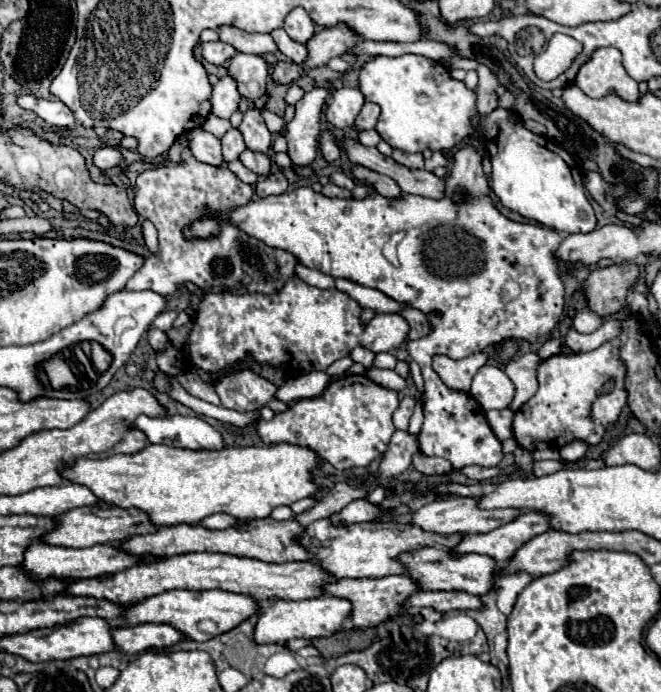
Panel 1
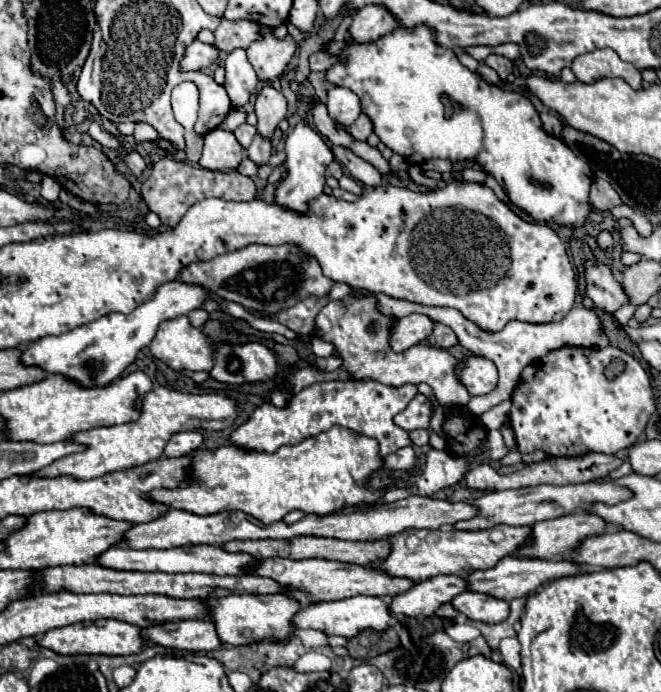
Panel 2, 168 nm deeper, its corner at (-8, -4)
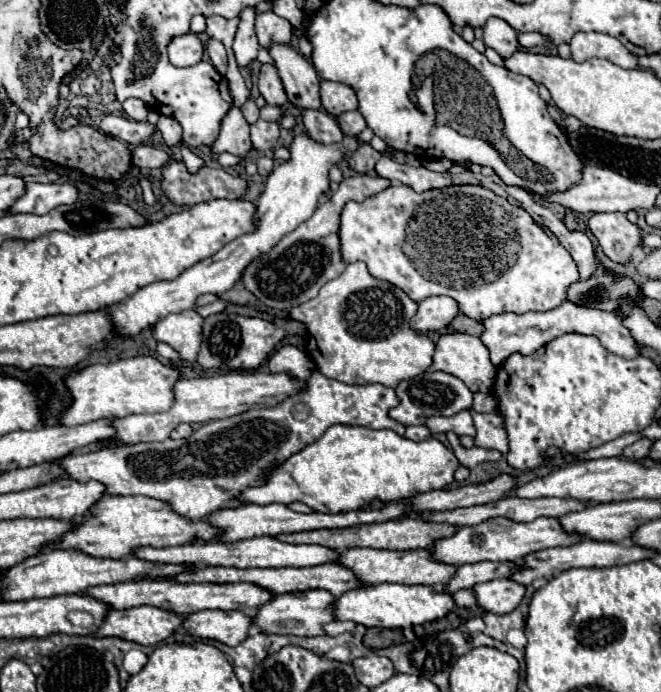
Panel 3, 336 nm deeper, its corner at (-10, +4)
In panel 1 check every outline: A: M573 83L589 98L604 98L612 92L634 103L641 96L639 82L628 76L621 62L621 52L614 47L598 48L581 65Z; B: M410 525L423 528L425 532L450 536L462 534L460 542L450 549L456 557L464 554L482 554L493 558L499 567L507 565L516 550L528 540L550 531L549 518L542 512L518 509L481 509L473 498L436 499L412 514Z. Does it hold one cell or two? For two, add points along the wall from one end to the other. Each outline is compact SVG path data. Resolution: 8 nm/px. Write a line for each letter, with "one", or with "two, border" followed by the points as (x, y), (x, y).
A: one
B: two, border (521, 511), (510, 521), (502, 523), (489, 531), (477, 531), (463, 535)

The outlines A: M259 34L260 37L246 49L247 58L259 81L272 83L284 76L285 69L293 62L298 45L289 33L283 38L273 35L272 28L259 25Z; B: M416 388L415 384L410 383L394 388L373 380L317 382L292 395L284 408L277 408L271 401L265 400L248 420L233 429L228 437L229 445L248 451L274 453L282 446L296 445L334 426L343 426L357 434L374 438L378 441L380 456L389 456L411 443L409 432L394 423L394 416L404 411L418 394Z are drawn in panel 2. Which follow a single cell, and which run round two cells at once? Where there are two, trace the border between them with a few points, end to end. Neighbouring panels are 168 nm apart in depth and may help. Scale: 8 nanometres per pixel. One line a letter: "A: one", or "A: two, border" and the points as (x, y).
A: one
B: one

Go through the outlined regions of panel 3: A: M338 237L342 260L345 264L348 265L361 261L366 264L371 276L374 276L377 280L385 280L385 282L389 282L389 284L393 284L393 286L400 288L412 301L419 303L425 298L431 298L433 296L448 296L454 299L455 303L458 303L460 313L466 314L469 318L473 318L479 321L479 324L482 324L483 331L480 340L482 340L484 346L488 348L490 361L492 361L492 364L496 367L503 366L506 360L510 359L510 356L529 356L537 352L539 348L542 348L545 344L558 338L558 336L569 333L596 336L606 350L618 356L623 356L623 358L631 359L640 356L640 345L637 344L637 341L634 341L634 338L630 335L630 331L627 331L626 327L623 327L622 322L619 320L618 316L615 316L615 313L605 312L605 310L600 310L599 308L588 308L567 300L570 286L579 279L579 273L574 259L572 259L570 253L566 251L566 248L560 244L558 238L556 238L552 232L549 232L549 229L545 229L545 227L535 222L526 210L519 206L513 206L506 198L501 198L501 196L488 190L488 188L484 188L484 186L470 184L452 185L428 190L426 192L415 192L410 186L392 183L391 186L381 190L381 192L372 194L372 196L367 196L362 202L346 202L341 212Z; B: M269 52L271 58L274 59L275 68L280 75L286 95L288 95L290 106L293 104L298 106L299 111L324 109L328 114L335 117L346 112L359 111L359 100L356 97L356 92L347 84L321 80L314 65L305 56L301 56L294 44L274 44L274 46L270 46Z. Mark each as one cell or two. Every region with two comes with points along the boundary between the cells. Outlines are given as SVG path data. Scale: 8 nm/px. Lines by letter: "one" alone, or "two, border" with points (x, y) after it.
A: two, border (566, 300), (552, 309), (531, 310), (523, 313), (506, 311), (486, 316), (479, 321)
B: two, border (321, 80), (319, 83), (319, 95), (323, 108)

